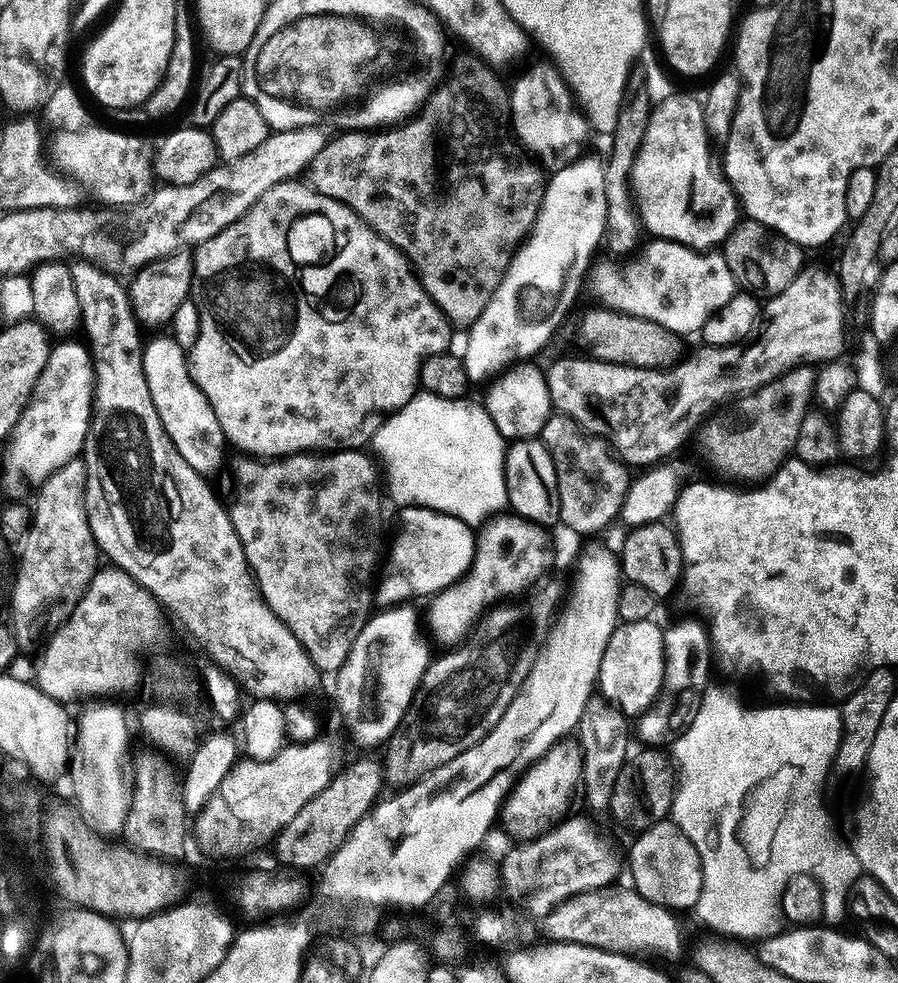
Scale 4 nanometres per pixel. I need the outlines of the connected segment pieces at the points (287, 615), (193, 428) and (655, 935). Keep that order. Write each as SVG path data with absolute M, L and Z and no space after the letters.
M337 450L323 454L301 454L265 460L244 458L244 461L236 468L237 474L240 475L240 490L236 505L231 505L230 515L234 530L242 542L242 550L246 554L246 562L249 568L252 569L252 575L256 578L256 584L260 587L260 592L264 595L264 600L270 606L272 613L292 631L294 638L298 638L298 642L304 647L306 654L312 659L314 666L321 674L328 674L328 672L329 674L335 674L339 672L341 666L346 662L346 658L350 654L358 634L364 629L364 623L367 622L374 608L374 577L377 575L378 565L382 560L380 535L384 532L384 508L380 505L382 484L378 479L377 469L375 472L372 469L372 464L374 465L373 457L367 451Z
M164 334L157 340L148 340L144 346L144 373L146 374L146 386L150 386L150 402L154 402L154 410L158 410L158 418L162 418L162 426L174 442L178 454L190 462L190 466L195 472L209 474L216 472L224 464L224 448L226 441L222 426L218 426L218 418L214 418L214 410L210 402L206 402L206 394L198 390L198 386L193 382L192 375L188 373L188 357L185 349L178 346L178 342L173 340L171 335Z
M609 886L579 892L563 903L557 903L551 911L552 920L546 921L552 924L552 932L556 932L556 942L562 944L585 944L607 952L625 954L637 953L638 948L657 948L660 952L676 952L680 948L680 928L672 917L675 915L668 908L648 901L632 886L627 888Z

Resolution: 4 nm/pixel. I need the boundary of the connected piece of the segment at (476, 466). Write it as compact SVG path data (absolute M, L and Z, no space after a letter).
M421 391L410 402L406 402L406 406L391 413L376 429L370 448L375 459L384 463L382 476L386 481L386 492L387 495L388 492L392 495L396 506L433 508L457 516L470 526L478 526L507 505L508 495L504 481L506 441L494 426L488 411L479 403L468 403L467 399L447 400Z

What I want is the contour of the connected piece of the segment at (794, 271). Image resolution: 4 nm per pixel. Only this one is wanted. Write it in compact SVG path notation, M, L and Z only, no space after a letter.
M741 219L736 228L725 238L722 255L726 266L730 266L730 274L737 285L760 298L777 296L806 266L805 249L799 244L790 242L773 228L762 226L757 220Z

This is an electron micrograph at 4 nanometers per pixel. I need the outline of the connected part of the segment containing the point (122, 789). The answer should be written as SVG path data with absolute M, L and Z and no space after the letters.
M96 702L78 720L78 748L88 752L84 769L76 780L79 811L92 826L104 834L124 832L130 803L130 784L124 781L124 751L128 748L128 720L116 702Z

